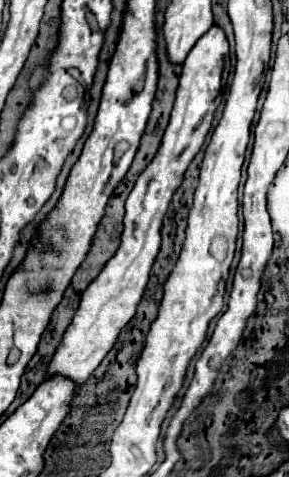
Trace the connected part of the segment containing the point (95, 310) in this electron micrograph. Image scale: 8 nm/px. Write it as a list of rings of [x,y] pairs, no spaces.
[[[214,25],[212,29],[208,29],[208,33],[204,33],[204,37],[200,37],[200,41],[192,47],[186,61],[182,63],[174,109],[166,133],[162,137],[160,149],[150,161],[150,165],[144,169],[144,173],[138,177],[132,193],[126,199],[122,243],[116,255],[104,265],[100,275],[82,293],[78,311],[72,323],[68,325],[54,359],[48,365],[46,377],[66,375],[74,381],[84,383],[106,357],[106,353],[114,347],[122,327],[134,317],[138,303],[144,295],[150,269],[160,253],[160,229],[164,215],[176,189],[182,185],[188,165],[206,141],[214,113],[222,103],[226,71],[230,71],[230,43],[226,39],[224,29]]]

